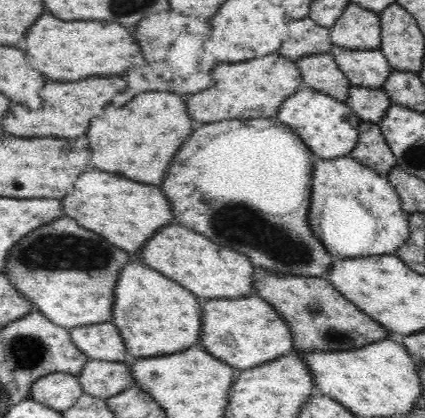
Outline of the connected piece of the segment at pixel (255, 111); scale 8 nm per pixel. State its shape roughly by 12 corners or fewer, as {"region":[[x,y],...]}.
{"region":[[278,52],[216,65],[196,123],[276,117],[304,87]]}

